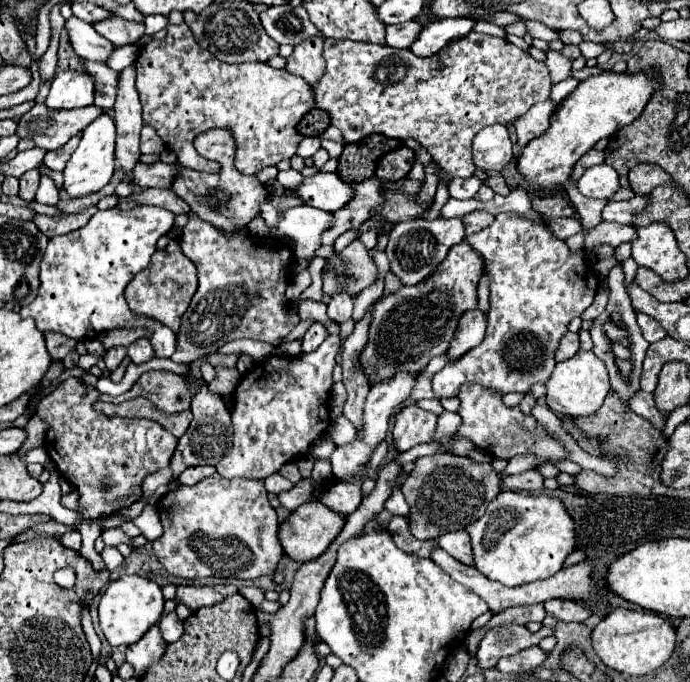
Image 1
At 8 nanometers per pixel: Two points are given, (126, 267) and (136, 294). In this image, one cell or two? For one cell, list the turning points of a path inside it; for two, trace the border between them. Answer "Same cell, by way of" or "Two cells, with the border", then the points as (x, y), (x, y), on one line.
Two cells, with the border (156, 250), (149, 265), (144, 270), (141, 270), (141, 273), (138, 273), (126, 287), (125, 298), (129, 306), (136, 313), (157, 319), (162, 325)

